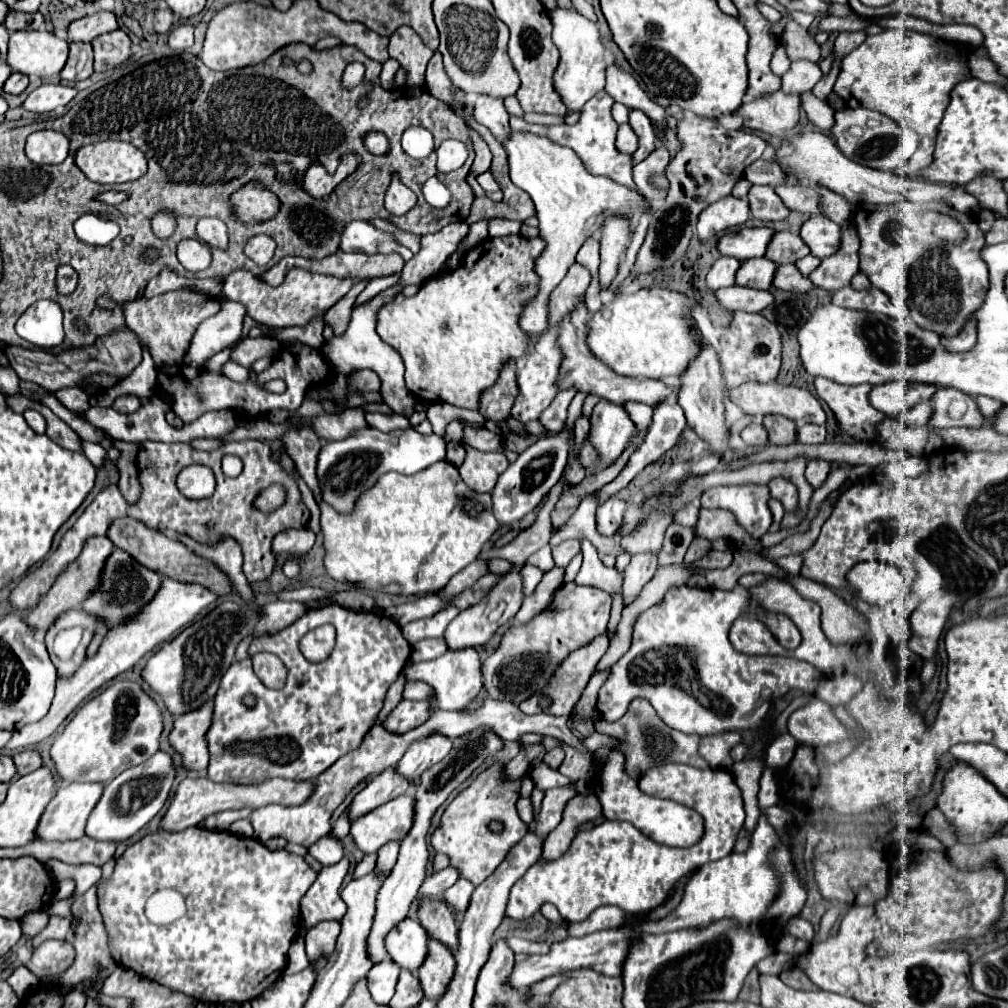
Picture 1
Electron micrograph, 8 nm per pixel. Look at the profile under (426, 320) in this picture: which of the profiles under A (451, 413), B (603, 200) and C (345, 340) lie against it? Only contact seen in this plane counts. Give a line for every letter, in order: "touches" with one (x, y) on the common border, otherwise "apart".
A: touches (453, 404)
B: touches (531, 295)
C: touches (393, 346)

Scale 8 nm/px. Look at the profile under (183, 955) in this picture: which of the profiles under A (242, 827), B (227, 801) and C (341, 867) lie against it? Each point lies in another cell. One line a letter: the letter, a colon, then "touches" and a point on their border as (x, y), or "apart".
A: touches (239, 834)
B: touches (177, 830)
C: touches (301, 899)

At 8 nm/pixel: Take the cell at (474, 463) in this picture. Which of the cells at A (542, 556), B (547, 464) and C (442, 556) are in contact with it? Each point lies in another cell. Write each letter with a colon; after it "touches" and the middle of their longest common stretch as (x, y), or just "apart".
A: apart
B: touches (499, 476)
C: touches (468, 486)

